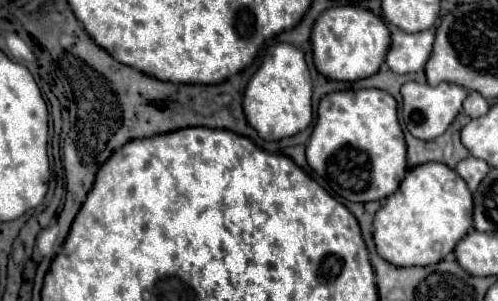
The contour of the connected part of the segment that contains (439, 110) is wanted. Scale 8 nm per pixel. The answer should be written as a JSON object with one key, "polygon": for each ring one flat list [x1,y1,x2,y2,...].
{"polygon":[[409,81,401,87,403,95,403,121,409,133,417,139,435,139,445,133,445,129,451,125,451,121,461,113,461,105,467,99,467,89,455,83,441,83,441,85,421,85,415,81]]}

